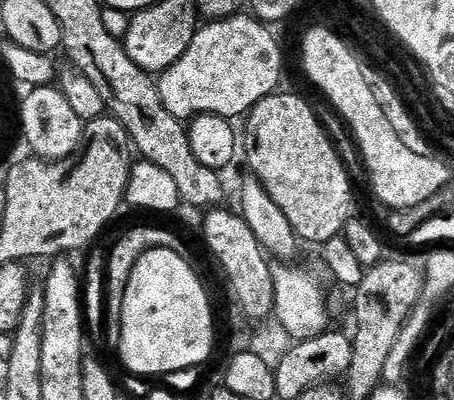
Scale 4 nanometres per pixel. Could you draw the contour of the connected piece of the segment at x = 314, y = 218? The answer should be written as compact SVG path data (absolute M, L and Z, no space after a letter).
M273 92L246 115L248 131L242 134L242 154L248 157L251 177L264 186L270 200L285 213L296 237L305 242L323 244L331 238L341 236L345 223L353 217L352 182L348 179L348 170L340 159L338 151L332 147L322 123L316 119L312 106L296 94Z

